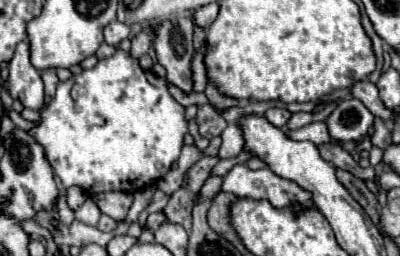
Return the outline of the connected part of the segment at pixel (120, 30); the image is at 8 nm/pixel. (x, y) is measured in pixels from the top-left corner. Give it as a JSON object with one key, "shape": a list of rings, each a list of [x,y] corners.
{"shape":[[[118,20],[110,22],[106,28],[104,28],[104,42],[110,44],[110,46],[118,46],[124,38],[130,36],[130,28]]]}

